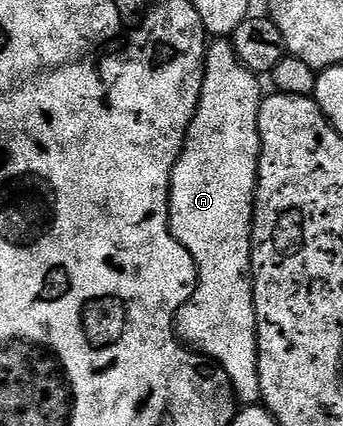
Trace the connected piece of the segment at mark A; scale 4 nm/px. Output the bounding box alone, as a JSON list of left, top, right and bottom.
[168,37,262,405]

